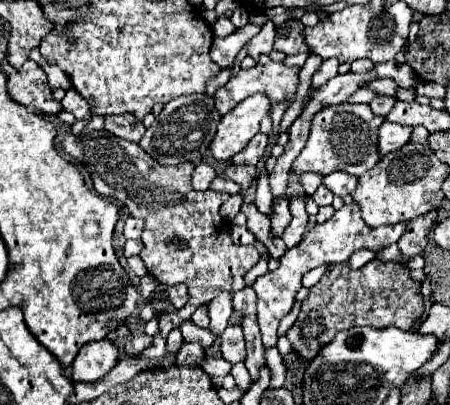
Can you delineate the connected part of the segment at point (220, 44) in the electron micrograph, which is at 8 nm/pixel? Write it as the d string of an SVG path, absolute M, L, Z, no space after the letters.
M247 24L243 28L239 28L237 32L233 32L227 38L215 38L213 46L211 46L211 58L213 62L217 62L221 68L233 68L235 58L239 54L239 50L247 44L249 38L253 38L257 32L261 30L261 26L257 24Z

